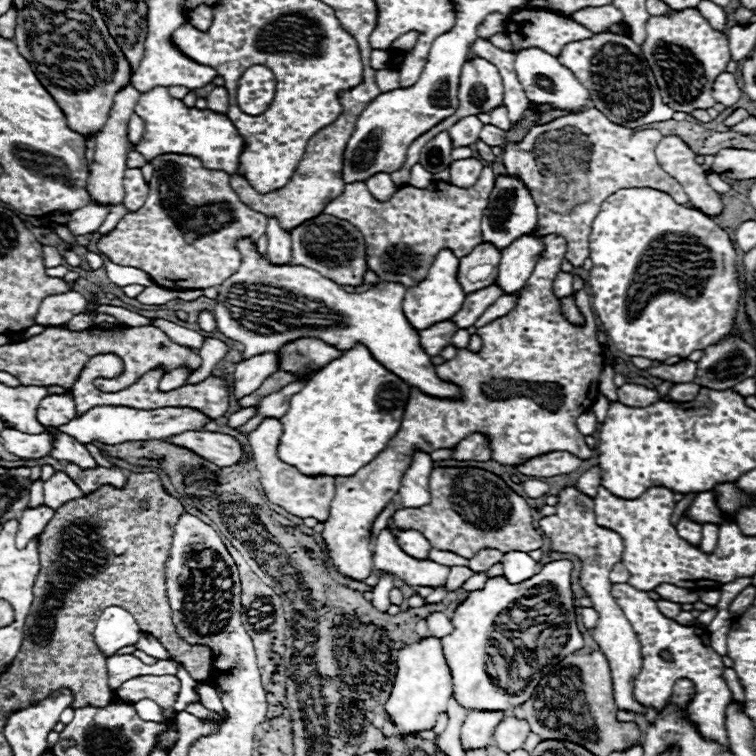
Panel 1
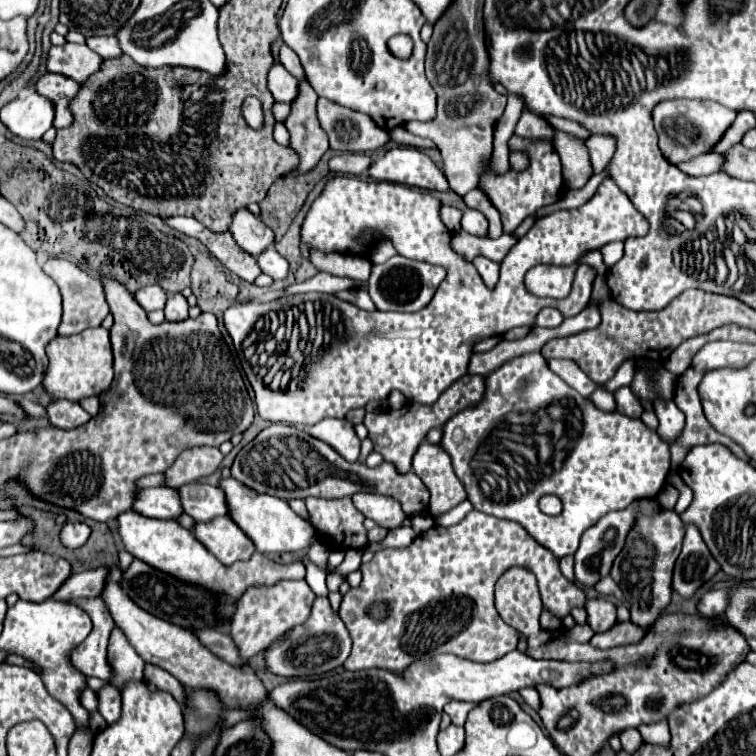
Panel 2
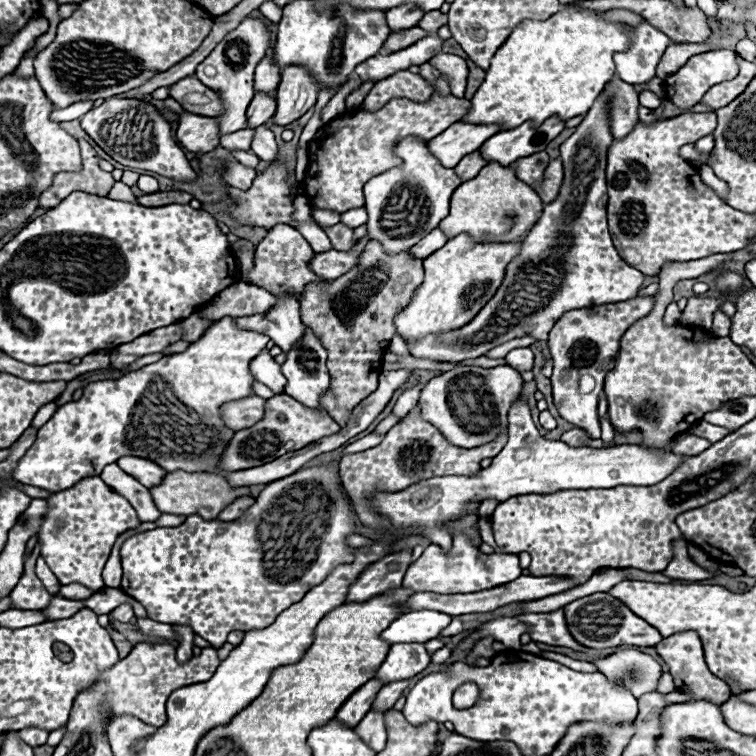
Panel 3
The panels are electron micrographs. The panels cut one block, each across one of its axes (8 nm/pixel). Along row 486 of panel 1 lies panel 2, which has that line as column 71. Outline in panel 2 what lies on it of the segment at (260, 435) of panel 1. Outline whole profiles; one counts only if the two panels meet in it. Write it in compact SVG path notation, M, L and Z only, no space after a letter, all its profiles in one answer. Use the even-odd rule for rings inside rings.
M48 258L42 266L42 270L58 284L60 294L62 294L62 322L60 322L60 336L70 336L70 334L78 334L86 328L92 326L100 326L100 322L108 316L108 304L104 298L104 288L102 284L88 276L84 270L80 270L76 264L68 262L68 260L60 260L60 258Z

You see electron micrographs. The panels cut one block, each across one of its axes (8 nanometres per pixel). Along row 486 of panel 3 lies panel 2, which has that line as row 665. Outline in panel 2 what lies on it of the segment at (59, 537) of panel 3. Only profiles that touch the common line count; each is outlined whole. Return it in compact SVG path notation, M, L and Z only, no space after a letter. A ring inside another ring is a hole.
M76 598L76 600L68 600L68 602L80 606L92 618L92 624L94 624L90 636L72 650L72 654L70 654L72 666L76 670L80 670L84 676L96 676L104 682L110 682L112 668L108 664L106 648L108 648L110 632L114 628L114 620L112 620L104 600Z

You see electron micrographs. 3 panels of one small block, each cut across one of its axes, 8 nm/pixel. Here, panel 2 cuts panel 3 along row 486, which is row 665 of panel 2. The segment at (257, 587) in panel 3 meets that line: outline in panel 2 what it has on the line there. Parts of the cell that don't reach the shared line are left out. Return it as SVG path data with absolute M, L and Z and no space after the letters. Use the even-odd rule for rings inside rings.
M316 598L304 626L296 626L296 630L284 634L284 638L276 640L272 646L264 650L266 670L284 678L308 678L330 672L344 664L352 648L352 640L340 616L330 608L328 598Z

